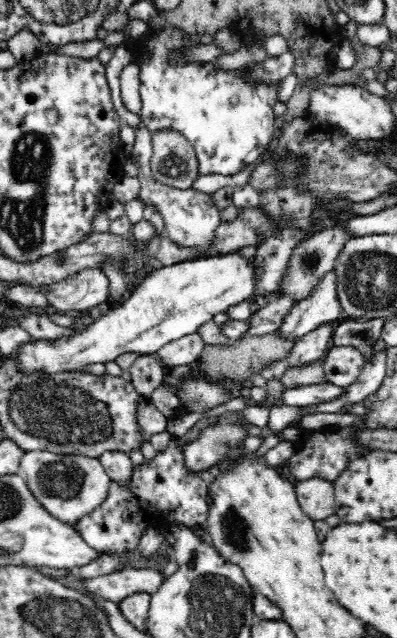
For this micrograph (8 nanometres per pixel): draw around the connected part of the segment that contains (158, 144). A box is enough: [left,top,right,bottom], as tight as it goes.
[151,129,199,190]

